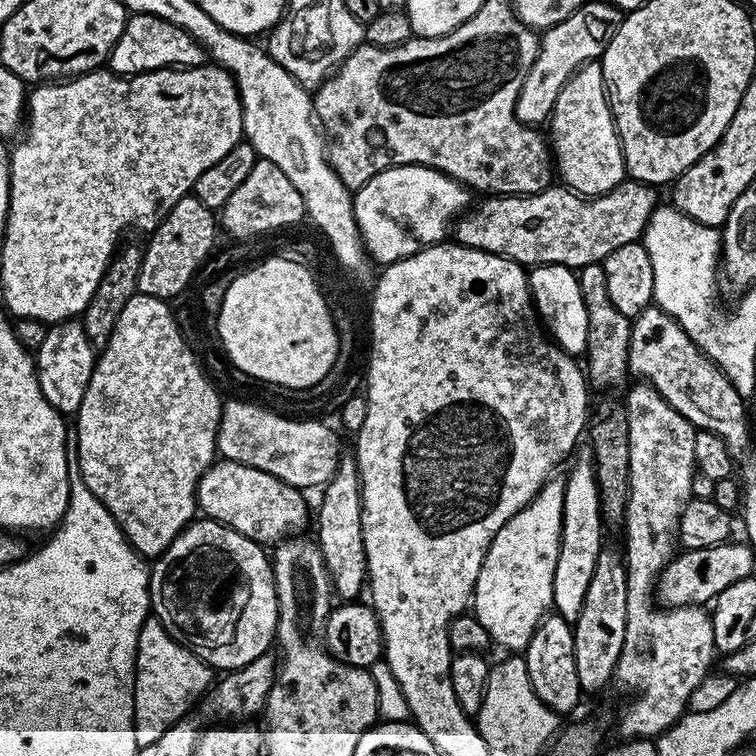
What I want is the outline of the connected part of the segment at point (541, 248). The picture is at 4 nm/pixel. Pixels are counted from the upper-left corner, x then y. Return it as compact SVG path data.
M626 178L605 196L591 198L563 186L549 186L533 196L492 194L455 221L454 240L467 248L509 256L525 266L561 264L579 270L587 264L603 262L614 250L635 244L643 237L652 212L658 207L656 192L651 184Z

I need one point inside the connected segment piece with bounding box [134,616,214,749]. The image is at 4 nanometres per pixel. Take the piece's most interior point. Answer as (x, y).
(167, 675)

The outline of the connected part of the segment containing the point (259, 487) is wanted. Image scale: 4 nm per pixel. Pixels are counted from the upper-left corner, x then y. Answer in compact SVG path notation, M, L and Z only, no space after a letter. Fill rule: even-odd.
M223 458L217 459L211 468L205 470L196 486L196 503L207 519L230 526L255 544L265 546L287 541L300 534L295 532L302 531L307 524L309 527L310 512L308 516L304 496L301 489L274 478L274 474L266 474L266 470Z

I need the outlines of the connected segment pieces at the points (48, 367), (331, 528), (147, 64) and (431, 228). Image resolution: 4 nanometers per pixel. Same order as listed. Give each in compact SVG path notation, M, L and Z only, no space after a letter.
M73 318L49 327L42 346L34 354L36 377L42 386L42 394L54 410L61 414L75 414L82 406L86 386L96 369L97 349L93 348L83 323Z
M352 458L341 459L336 473L322 489L324 497L320 500L320 513L315 513L315 539L320 545L324 565L332 578L332 591L341 601L355 601L359 592L366 588L368 567L366 566L366 546L362 534L362 490L360 474L356 470L356 461Z
M129 15L118 42L106 64L113 73L121 76L137 76L140 72L153 72L159 68L192 66L205 59L205 49L193 40L187 32L160 17Z
M403 164L374 174L374 178L355 189L352 198L364 251L380 266L387 266L430 244L441 243L457 217L469 207L468 196L469 189L451 180L445 172L417 164Z

